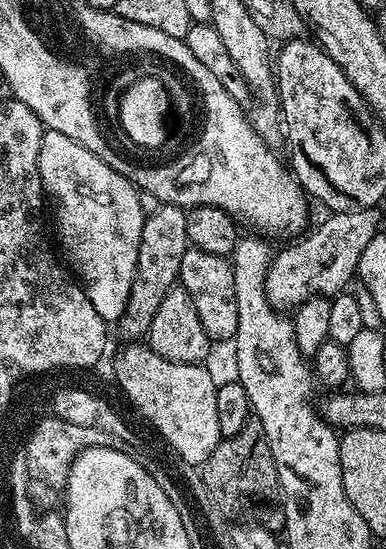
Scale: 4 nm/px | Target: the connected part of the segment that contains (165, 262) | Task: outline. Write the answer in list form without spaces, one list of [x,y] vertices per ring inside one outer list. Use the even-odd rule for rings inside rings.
[[[164,203],[144,218],[141,245],[137,249],[133,289],[129,289],[125,311],[117,324],[117,330],[127,338],[124,340],[139,341],[146,336],[153,321],[153,313],[157,313],[157,305],[161,305],[161,301],[165,301],[165,293],[169,293],[171,288],[176,286],[181,269],[181,257],[185,257],[189,246],[185,233],[186,216],[187,211],[184,208]]]

